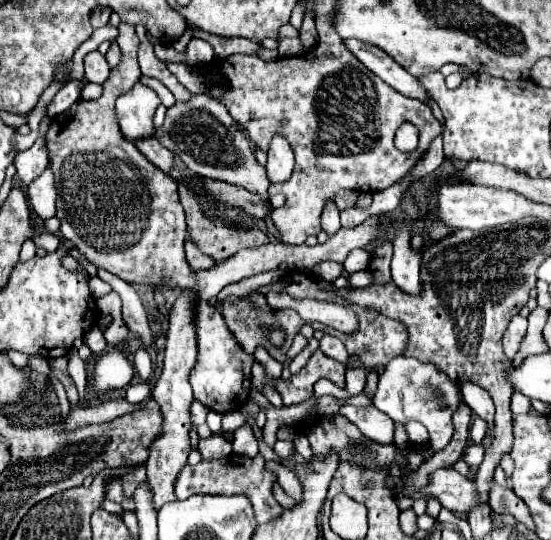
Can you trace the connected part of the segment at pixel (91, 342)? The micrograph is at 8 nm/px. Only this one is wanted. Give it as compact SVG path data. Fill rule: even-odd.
M98 327L90 329L90 333L86 333L84 343L90 347L90 351L92 351L92 353L102 353L102 351L106 349L106 339L104 339L104 333L102 333Z

